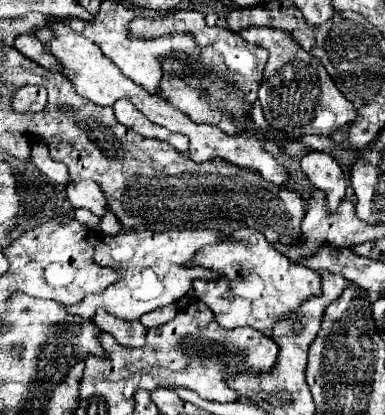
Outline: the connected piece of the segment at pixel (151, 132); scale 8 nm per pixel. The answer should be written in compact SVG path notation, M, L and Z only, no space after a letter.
M118 100L114 104L114 116L120 124L124 124L126 128L142 134L144 138L156 138L156 140L164 140L164 142L170 142L176 150L180 152L186 152L188 150L188 138L184 134L176 134L176 132L170 132L168 128L164 126L158 126L154 122L150 122L148 118L142 116L142 112L138 112L128 100Z

